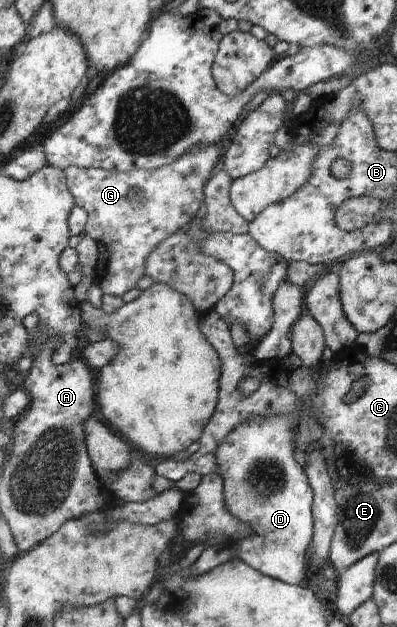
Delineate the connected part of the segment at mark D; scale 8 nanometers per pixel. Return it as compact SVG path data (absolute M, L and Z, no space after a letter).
M252 416L252 420L246 420L242 424L238 424L230 434L226 434L226 438L222 440L222 444L218 446L216 450L216 464L218 464L218 475L222 477L223 491L224 491L224 504L226 504L226 512L230 512L232 516L236 516L240 522L248 524L250 526L250 535L242 540L236 540L233 542L233 546L236 547L236 559L242 560L258 572L264 574L264 576L269 576L276 578L276 580L281 580L282 582L288 583L289 585L298 585L304 577L306 576L306 570L308 568L308 549L309 544L313 536L313 514L312 514L312 500L313 492L312 487L308 484L308 478L306 478L306 473L302 466L296 462L294 459L295 441L294 441L294 430L297 429L297 423L294 420L290 420L288 416Z

